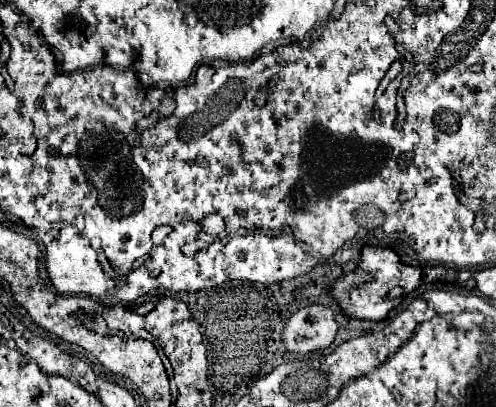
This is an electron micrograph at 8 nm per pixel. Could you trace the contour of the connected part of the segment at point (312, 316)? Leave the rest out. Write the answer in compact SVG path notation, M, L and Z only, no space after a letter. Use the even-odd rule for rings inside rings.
M308 306L290 318L282 332L282 344L288 352L310 354L328 348L338 332L334 314L326 306Z

